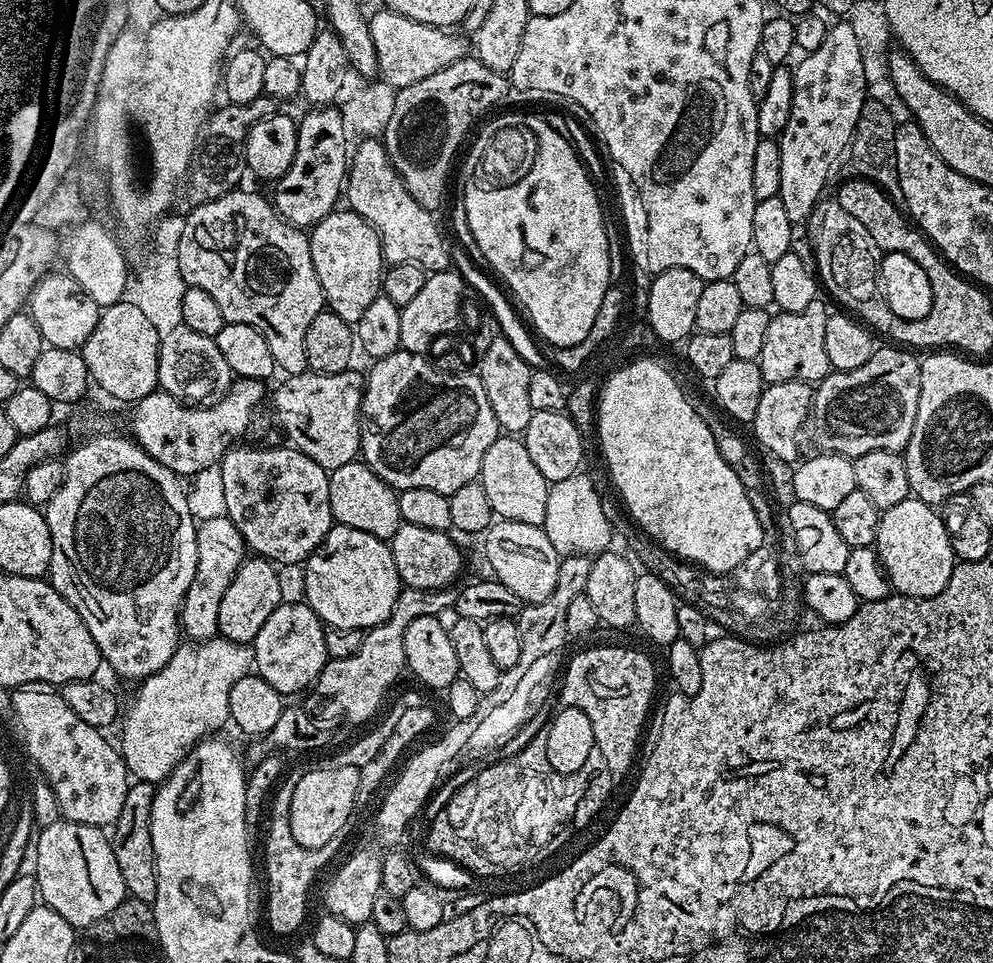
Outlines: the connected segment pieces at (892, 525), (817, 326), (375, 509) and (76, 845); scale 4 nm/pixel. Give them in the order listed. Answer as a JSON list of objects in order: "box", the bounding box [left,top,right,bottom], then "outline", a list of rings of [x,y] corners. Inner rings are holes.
[{"box":[874,498,958,600],"outline":[[[909,498],[898,502],[898,506],[883,509],[874,547],[893,589],[899,595],[915,600],[942,596],[946,590],[946,582],[952,580],[952,574],[958,568],[950,534],[946,534],[944,519],[925,500]]]},{"box":[758,298,832,385],"outline":[[[820,298],[810,302],[810,306],[801,312],[777,311],[773,315],[758,361],[765,385],[795,380],[811,385],[828,375],[832,368],[830,358],[826,358],[826,322],[829,315],[830,309]]]},{"box":[328,462,402,541],"outline":[[[353,462],[331,469],[328,477],[330,486],[330,510],[335,523],[345,524],[354,530],[366,530],[374,538],[391,541],[402,523],[398,510],[398,492],[363,462]]]},{"box":[35,819,128,930],"outline":[[[61,819],[45,824],[35,833],[36,891],[43,907],[66,918],[77,930],[91,929],[94,922],[106,918],[114,906],[128,896],[126,882],[118,871],[111,839],[101,829],[73,820]]]}]

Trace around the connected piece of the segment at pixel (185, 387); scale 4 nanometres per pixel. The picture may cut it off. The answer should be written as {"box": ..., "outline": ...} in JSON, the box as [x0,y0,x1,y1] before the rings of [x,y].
{"box":[158,326,234,408],"outline":[[[183,326],[161,336],[160,353],[158,354],[159,387],[173,396],[179,403],[190,408],[209,408],[228,395],[234,384],[230,366],[226,366],[226,358],[222,358],[222,350],[218,350],[215,339],[206,334],[198,334],[198,330],[190,330]]]}

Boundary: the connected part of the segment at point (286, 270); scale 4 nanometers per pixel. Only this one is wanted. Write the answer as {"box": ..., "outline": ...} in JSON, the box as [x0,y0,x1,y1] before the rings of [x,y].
{"box":[177,190,325,376],"outline":[[[237,190],[227,192],[222,198],[211,200],[205,204],[197,204],[185,215],[185,230],[182,233],[181,241],[178,242],[177,266],[180,270],[180,276],[183,278],[185,285],[198,290],[206,290],[214,302],[218,302],[218,310],[222,310],[225,321],[230,324],[245,324],[254,326],[262,338],[266,338],[266,346],[270,346],[270,354],[274,354],[274,362],[281,373],[297,376],[308,371],[306,362],[306,330],[310,327],[310,322],[318,318],[320,312],[325,311],[324,295],[322,286],[318,282],[318,274],[314,274],[314,258],[310,258],[310,242],[308,241],[309,233],[302,228],[296,228],[292,224],[286,223],[275,210],[273,201],[264,196],[259,196],[256,192],[244,192]]]}

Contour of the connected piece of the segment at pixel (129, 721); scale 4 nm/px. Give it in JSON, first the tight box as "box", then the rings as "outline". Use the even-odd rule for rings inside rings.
{"box":[118,634,253,785],"outline":[[[214,634],[209,640],[181,643],[166,667],[142,681],[132,713],[123,717],[124,729],[120,732],[118,747],[129,773],[136,780],[144,780],[148,784],[159,785],[167,780],[176,769],[177,762],[183,760],[194,745],[211,737],[215,728],[229,723],[230,686],[234,686],[238,678],[249,675],[253,668],[253,649],[246,644],[230,642],[225,636]]]}

